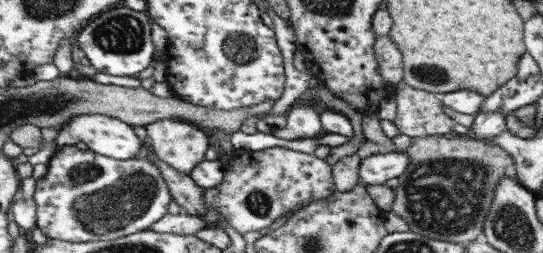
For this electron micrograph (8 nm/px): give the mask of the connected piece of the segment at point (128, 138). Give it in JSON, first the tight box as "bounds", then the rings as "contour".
{"bounds":[55,115,142,160],"contour":[[[78,115],[70,121],[58,127],[58,135],[55,138],[56,147],[74,146],[78,142],[84,143],[88,150],[100,156],[110,157],[116,160],[133,158],[142,147],[139,135],[136,135],[134,127],[118,119],[104,115]]]}

